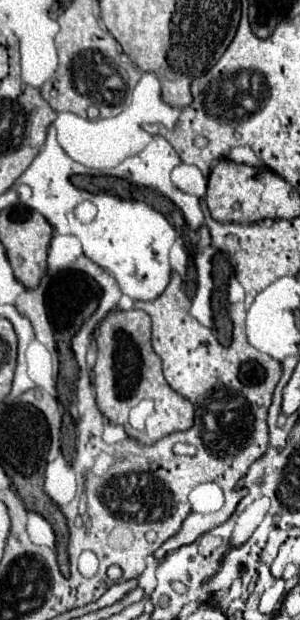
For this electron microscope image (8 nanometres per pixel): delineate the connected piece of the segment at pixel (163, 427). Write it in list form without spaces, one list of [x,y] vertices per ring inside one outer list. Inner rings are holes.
[[[142,309],[110,311],[98,327],[96,347],[98,353],[96,353],[92,385],[96,391],[98,409],[102,411],[104,417],[108,417],[110,423],[122,425],[132,439],[144,445],[152,445],[174,431],[186,431],[192,427],[194,407],[186,397],[176,393],[166,383],[162,375],[160,357],[154,353],[150,343],[150,317]],[[140,399],[156,401],[156,413],[148,419],[146,431],[136,431],[128,425],[130,407],[134,407]]]

